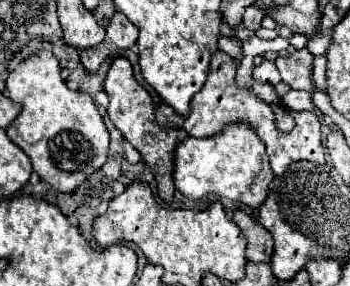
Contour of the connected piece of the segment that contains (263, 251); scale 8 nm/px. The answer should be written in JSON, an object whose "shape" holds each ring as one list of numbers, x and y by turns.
{"shape":[[242,210,234,212,234,224,246,236,246,258,252,262,270,262,274,254,270,232]]}

